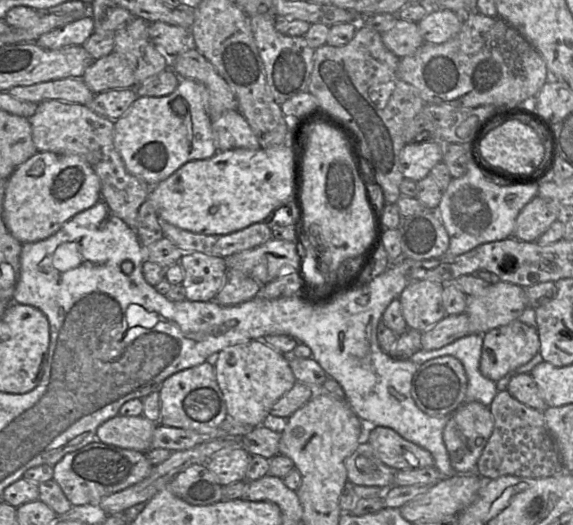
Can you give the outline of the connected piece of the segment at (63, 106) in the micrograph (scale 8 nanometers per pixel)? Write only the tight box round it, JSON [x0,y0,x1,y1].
[28,100,151,231]

